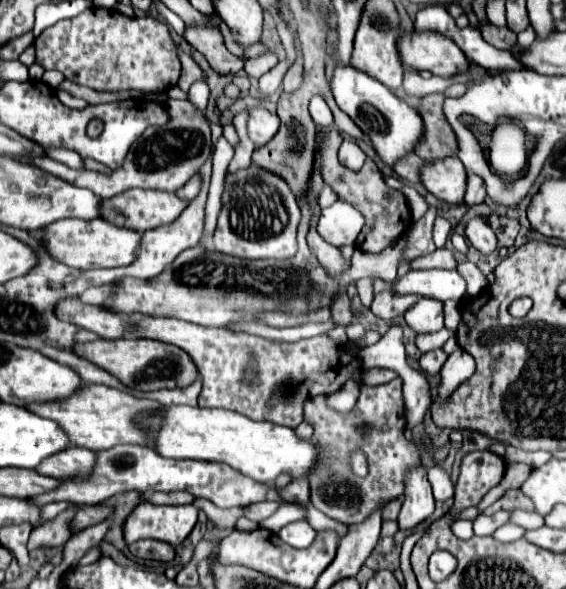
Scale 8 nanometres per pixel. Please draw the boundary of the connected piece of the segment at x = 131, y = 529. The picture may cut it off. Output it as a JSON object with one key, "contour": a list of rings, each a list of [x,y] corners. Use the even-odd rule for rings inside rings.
{"contour":[[[142,501],[124,521],[124,541],[130,545],[138,539],[158,539],[176,547],[196,525],[196,515],[198,509],[194,505],[170,507]]]}

